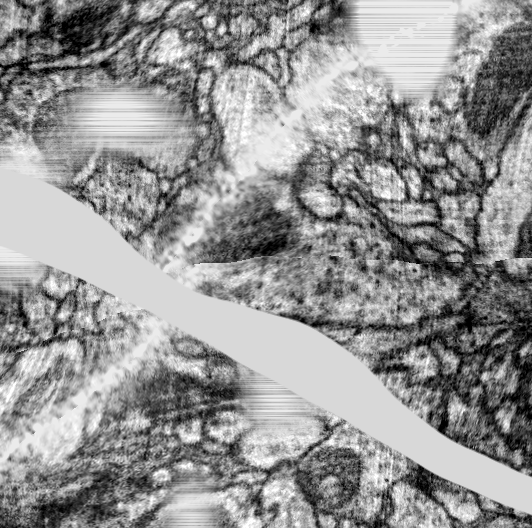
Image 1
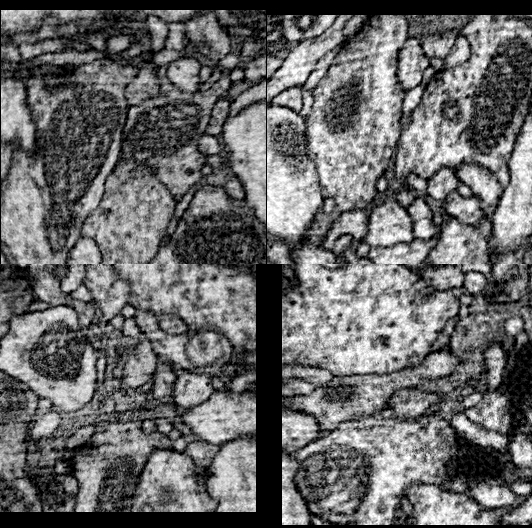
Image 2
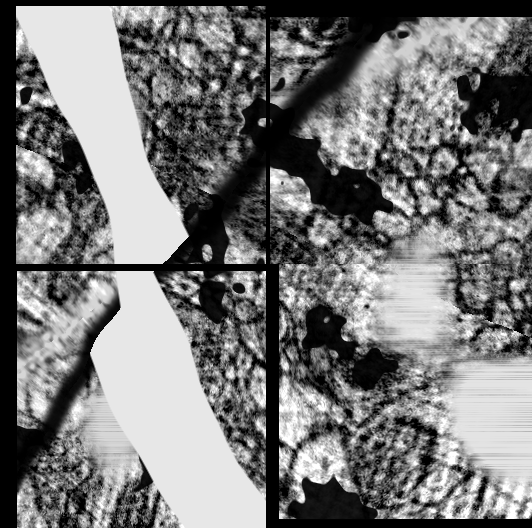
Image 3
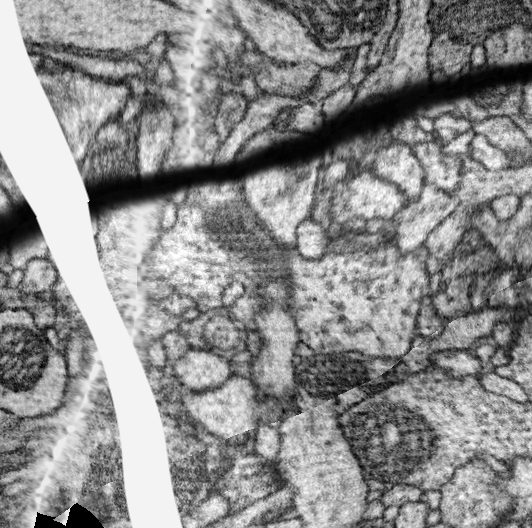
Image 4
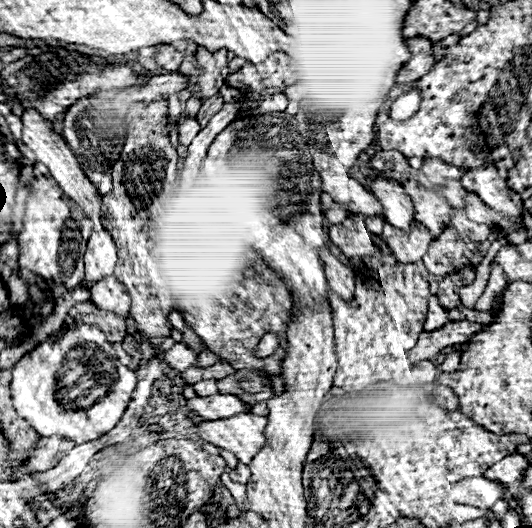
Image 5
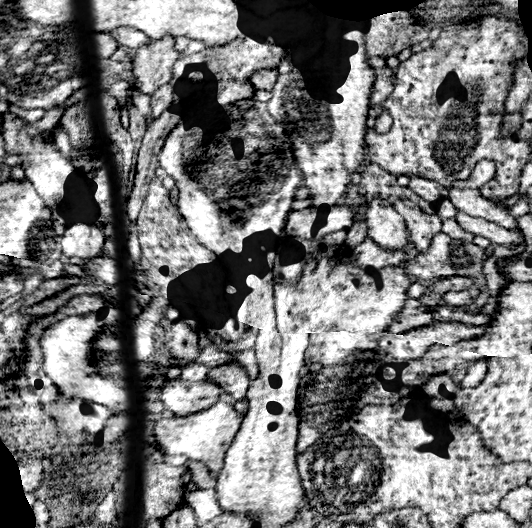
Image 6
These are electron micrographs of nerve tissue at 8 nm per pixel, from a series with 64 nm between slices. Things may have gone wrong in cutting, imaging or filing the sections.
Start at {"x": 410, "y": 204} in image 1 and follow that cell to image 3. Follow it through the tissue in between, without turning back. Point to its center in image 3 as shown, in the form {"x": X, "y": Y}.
{"x": 395, "y": 225}

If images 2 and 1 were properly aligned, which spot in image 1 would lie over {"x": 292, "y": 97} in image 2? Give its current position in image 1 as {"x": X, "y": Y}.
{"x": 268, "y": 64}

